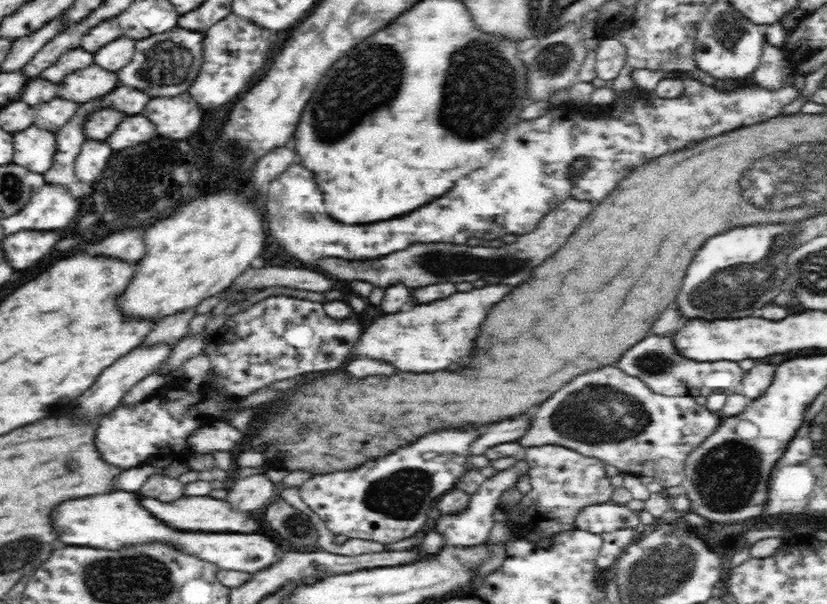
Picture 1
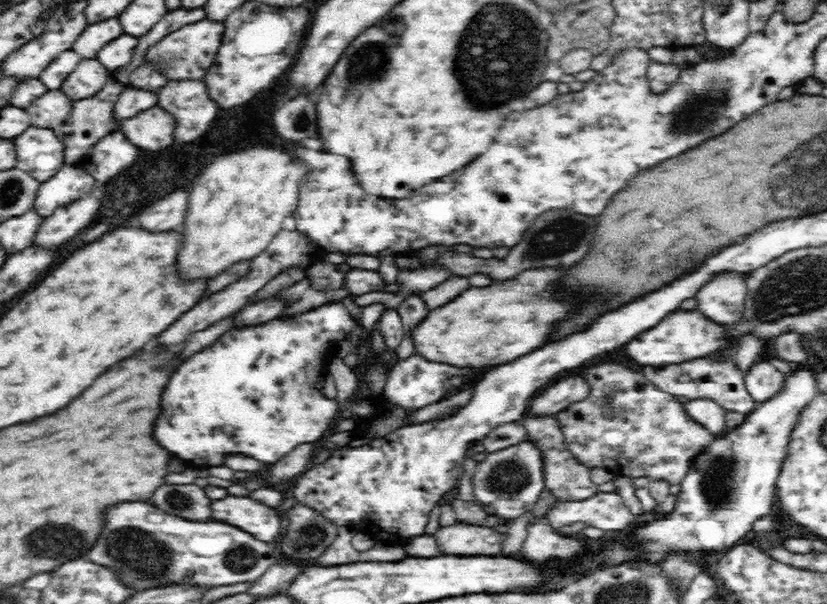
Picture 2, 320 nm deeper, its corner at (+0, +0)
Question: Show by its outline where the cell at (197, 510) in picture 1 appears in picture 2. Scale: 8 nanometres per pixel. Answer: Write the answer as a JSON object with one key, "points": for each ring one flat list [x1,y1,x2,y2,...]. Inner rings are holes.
{"points":[[226,496,222,500,212,500,210,512,214,520,238,526,262,542,272,542,282,530,276,510,250,498]]}

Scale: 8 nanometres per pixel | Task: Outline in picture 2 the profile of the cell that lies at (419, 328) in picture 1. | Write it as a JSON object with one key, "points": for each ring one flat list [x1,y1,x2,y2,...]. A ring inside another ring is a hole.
{"points":[[528,270,514,280,494,282,484,288,468,288,452,302,432,310,418,326,412,328,412,332,406,334,414,344,414,354,422,356,428,362,440,362,458,368,480,368,480,366,496,366,502,362,510,362,516,360,518,356,534,352,536,348,542,346,544,336,548,336,550,324,562,320,568,308,564,302,558,302,550,296,552,280,558,274,560,272,556,270]]}

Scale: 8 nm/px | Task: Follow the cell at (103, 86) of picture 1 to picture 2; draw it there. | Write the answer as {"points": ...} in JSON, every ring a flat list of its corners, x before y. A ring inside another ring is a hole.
{"points":[[82,60,80,66,66,78,64,94,74,100,96,94,108,78,108,70,98,60]]}

